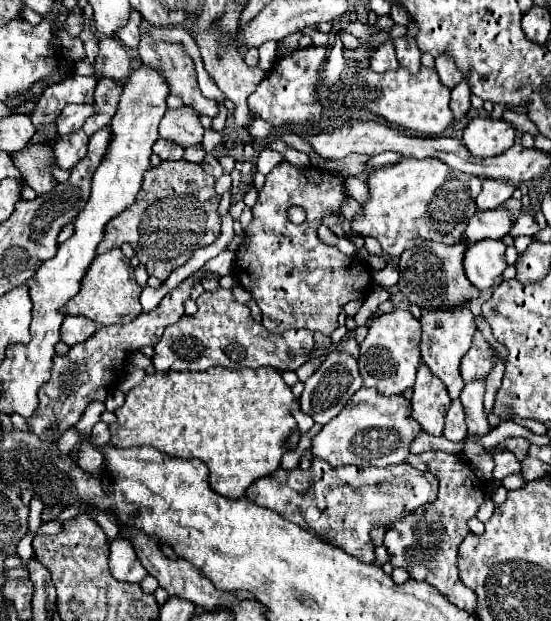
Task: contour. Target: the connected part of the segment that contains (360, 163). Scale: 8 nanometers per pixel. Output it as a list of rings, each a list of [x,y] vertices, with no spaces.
[[[311,152],[309,158],[312,166],[318,167],[329,172],[337,173],[338,171],[345,172],[349,176],[358,176],[366,171],[366,165],[370,156],[365,154],[351,153],[348,156],[337,159],[324,159],[316,152]]]

